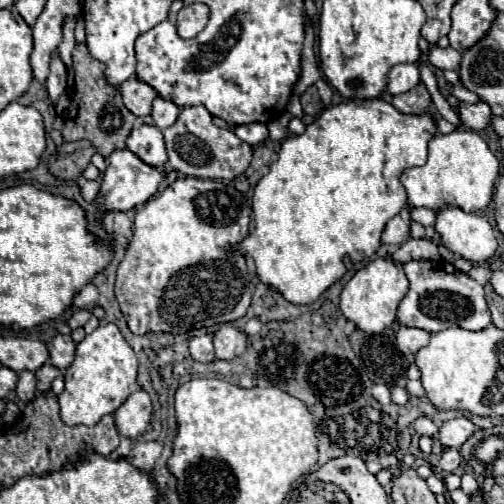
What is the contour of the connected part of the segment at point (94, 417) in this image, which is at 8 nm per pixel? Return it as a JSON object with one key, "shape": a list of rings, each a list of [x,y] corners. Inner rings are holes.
{"shape":[[[101,324],[77,344],[73,364],[63,372],[65,390],[59,396],[61,420],[69,426],[97,424],[105,414],[115,412],[135,390],[137,384],[137,356],[125,342],[115,324]]]}

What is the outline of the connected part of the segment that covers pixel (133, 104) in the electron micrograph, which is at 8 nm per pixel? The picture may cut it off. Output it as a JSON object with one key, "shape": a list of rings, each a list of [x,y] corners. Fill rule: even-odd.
{"shape":[[[131,76],[129,80],[125,80],[121,86],[121,94],[123,94],[123,102],[125,106],[139,118],[151,114],[151,102],[155,100],[157,92],[155,88],[151,88],[147,82],[139,80],[137,76]]]}

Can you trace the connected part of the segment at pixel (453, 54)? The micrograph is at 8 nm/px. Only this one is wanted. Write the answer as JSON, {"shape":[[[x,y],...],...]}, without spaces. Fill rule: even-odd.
{"shape":[[[433,46],[431,48],[431,54],[429,54],[429,60],[435,68],[441,68],[441,70],[457,70],[459,68],[459,62],[461,62],[461,54],[455,50],[455,48],[439,48],[439,46]]]}

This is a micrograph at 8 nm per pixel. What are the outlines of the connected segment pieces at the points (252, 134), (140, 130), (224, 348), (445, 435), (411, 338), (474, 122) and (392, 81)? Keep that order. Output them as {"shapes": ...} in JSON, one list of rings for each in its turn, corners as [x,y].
{"shapes":[[[[245,124],[234,129],[235,134],[249,146],[257,146],[267,140],[269,132],[265,124]]],[[[153,124],[135,126],[127,138],[127,148],[131,152],[137,152],[137,156],[141,156],[141,160],[147,164],[157,164],[157,168],[163,168],[167,164],[163,132]]],[[[225,324],[225,326],[221,326],[213,334],[213,344],[215,344],[217,358],[221,358],[221,360],[233,360],[233,358],[241,356],[247,350],[249,338],[239,328],[235,328],[231,324]]],[[[465,416],[451,418],[445,424],[441,424],[441,428],[439,428],[439,436],[441,436],[441,442],[445,448],[461,448],[463,442],[473,432],[475,432],[475,426]]],[[[401,326],[397,332],[397,346],[403,354],[415,354],[419,352],[425,344],[429,344],[429,332],[421,330],[421,328],[409,328],[409,326]]],[[[477,102],[477,104],[461,104],[459,108],[459,118],[463,120],[463,126],[469,130],[485,130],[491,126],[493,112],[487,102]]],[[[397,64],[387,74],[387,92],[391,96],[407,92],[419,84],[419,68],[415,64]]]]}

